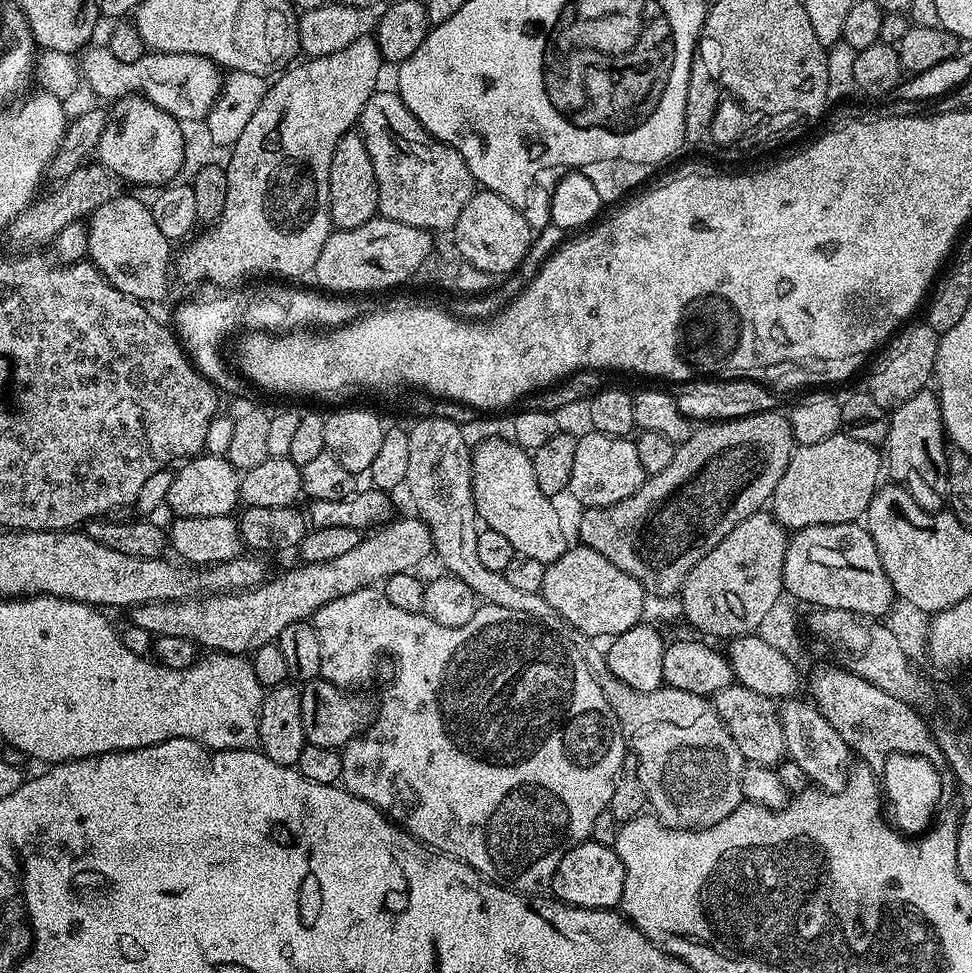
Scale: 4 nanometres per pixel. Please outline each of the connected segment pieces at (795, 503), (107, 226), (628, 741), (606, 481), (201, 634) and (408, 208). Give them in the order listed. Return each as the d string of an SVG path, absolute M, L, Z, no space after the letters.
M837 434L830 438L822 438L822 442L793 447L792 457L788 460L786 470L782 478L778 478L778 486L774 486L770 514L785 530L859 521L867 513L870 502L881 483L880 472L882 476L881 449L874 444L858 442L858 438L850 438L847 434Z
M121 194L118 198L98 206L91 216L87 217L86 223L88 225L87 259L115 288L122 290L122 294L133 296L135 300L141 302L160 300L167 294L168 271L171 273L174 268L173 245L166 238L166 234L158 230L152 209L145 201L143 204L136 196Z
M595 646L583 658L593 681L599 685L615 712L627 751L636 758L636 772L644 788L647 805L668 827L665 829L680 832L710 830L718 822L731 819L745 799L743 778L747 760L721 720L719 709L707 697L674 690L668 685L655 688L654 691L634 690L610 670L607 655L599 647Z
M591 430L585 432L585 436L581 435L576 441L574 466L570 470L570 482L568 483L570 496L573 496L584 508L605 508L614 502L622 502L622 498L630 498L630 494L634 494L634 490L638 490L646 479L642 470L642 462L638 459L635 439L607 436Z
M412 514L405 520L392 518L369 531L352 550L338 558L321 564L301 563L300 568L292 568L273 580L265 579L260 587L244 592L137 604L131 609L130 624L148 630L153 637L186 638L196 641L204 650L244 656L256 652L258 646L273 643L290 622L308 620L326 602L334 602L334 598L379 585L392 575L411 573L433 552L431 531L421 519Z
M373 92L360 112L358 131L366 142L370 162L374 162L379 215L433 234L455 229L458 214L474 191L462 154L433 138L397 93Z

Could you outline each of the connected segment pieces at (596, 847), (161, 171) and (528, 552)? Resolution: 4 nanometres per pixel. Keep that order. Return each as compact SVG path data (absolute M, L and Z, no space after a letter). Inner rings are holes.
M591 838L583 844L576 844L558 862L558 870L554 870L550 892L564 904L579 908L610 908L621 907L623 898L623 883L626 880L626 870L616 849L607 844L600 844Z
M142 95L122 96L111 105L106 130L102 130L99 163L105 164L121 181L164 186L175 181L184 164L184 132L181 121L154 106Z
M497 438L475 445L471 460L473 502L483 527L503 534L518 556L535 558L545 566L562 558L570 547L570 541L552 505L555 504L553 497L538 490L531 455L511 439Z

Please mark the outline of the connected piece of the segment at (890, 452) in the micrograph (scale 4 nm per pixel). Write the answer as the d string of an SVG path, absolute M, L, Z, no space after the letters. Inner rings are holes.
M925 390L902 402L891 413L884 443L886 472L893 483L905 487L927 512L941 511L948 495L948 444L937 393Z

